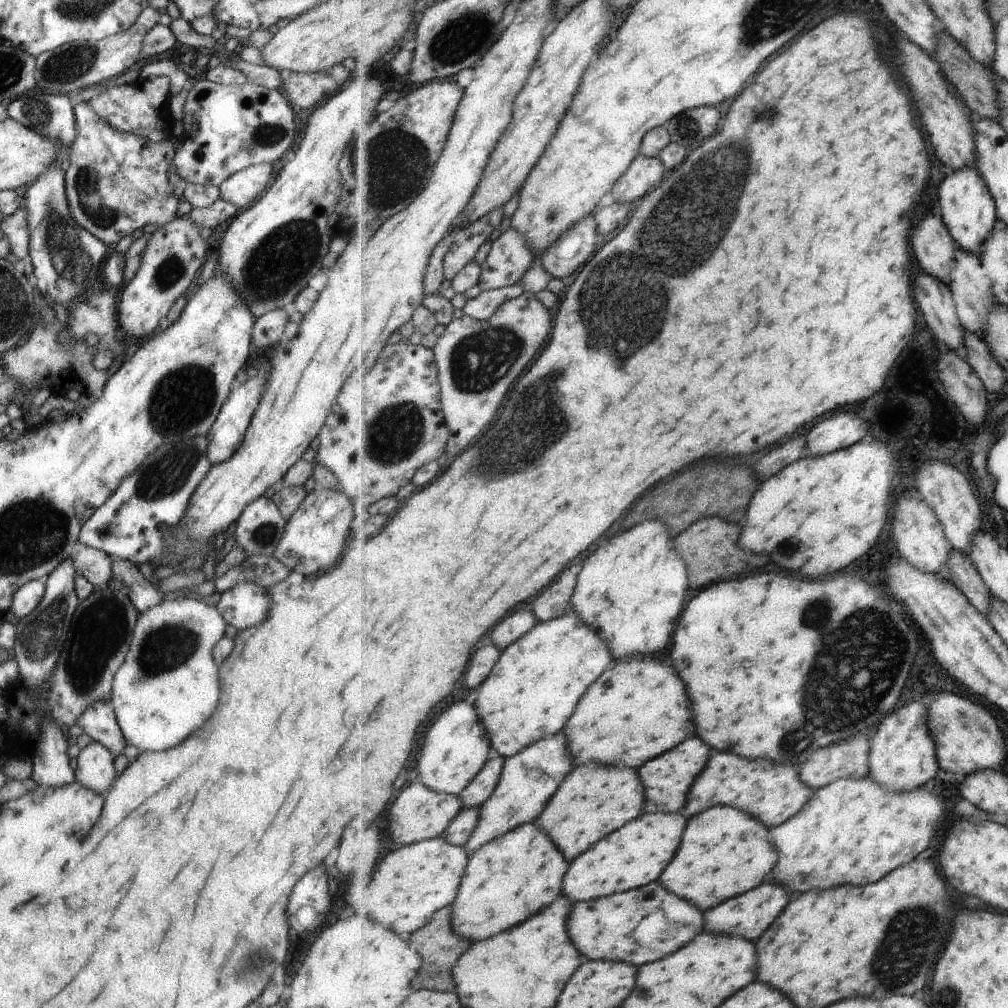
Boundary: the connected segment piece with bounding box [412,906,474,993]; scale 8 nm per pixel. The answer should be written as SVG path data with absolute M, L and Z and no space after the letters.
M449 906L439 910L435 919L426 928L422 928L418 934L412 936L412 946L424 956L424 972L420 974L420 980L416 980L416 990L422 988L434 988L445 993L456 993L458 990L455 968L465 952L473 947L470 939L464 938L454 928L455 908Z

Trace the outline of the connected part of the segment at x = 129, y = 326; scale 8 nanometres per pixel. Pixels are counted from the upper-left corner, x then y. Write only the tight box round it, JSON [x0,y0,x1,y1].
[117,217,212,338]

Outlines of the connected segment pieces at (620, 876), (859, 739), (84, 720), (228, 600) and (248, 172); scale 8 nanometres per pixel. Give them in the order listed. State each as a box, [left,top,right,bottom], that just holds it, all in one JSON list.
[[564,814,688,900],[800,735,871,791],[77,701,127,756],[216,583,274,630],[219,163,272,208]]

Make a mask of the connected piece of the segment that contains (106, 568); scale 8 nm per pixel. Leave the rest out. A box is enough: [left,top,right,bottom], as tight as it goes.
[71,546,114,589]

